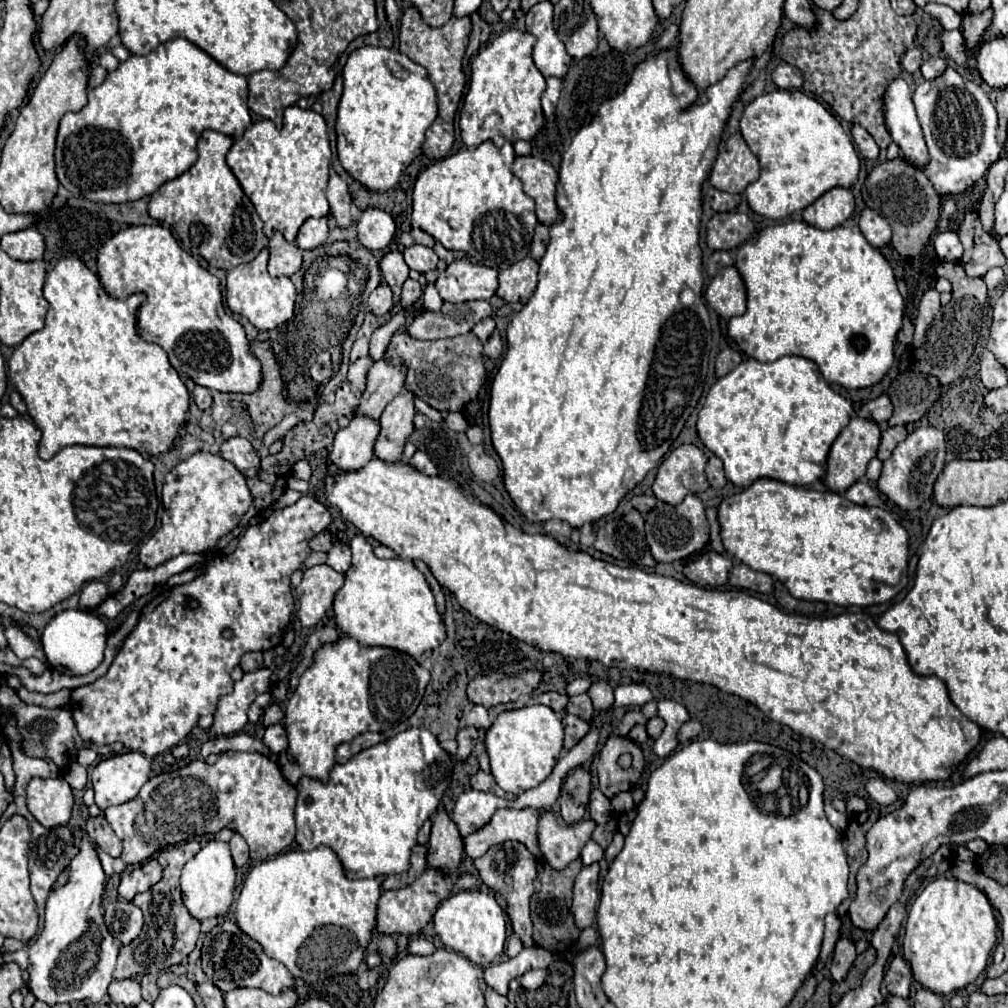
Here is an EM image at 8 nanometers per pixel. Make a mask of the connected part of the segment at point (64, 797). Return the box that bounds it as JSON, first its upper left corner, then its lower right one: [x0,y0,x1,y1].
[27,777,73,827]

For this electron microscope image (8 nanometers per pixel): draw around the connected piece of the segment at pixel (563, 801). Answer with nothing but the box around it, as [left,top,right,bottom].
[559,767,591,825]

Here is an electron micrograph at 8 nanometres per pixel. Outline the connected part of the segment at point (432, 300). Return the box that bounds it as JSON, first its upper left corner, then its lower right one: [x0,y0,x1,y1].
[423,283,441,311]

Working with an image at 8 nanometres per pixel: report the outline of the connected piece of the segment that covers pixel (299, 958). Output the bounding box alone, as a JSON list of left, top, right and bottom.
[235,845,381,983]

